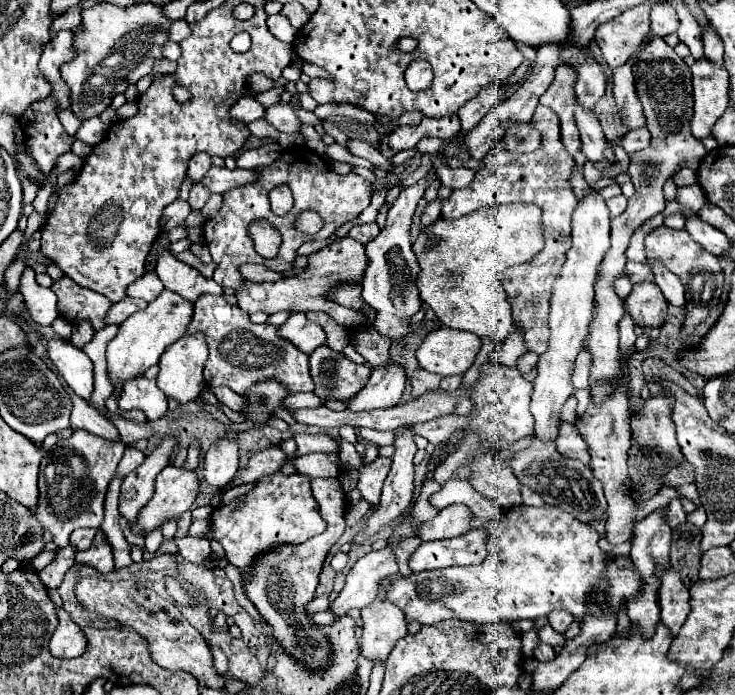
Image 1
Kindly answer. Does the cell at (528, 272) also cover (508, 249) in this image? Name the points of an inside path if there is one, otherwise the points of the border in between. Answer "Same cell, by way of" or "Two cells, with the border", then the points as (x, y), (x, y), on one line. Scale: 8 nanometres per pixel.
Two cells, with the border (501, 273), (509, 267), (528, 263), (543, 250), (544, 239)

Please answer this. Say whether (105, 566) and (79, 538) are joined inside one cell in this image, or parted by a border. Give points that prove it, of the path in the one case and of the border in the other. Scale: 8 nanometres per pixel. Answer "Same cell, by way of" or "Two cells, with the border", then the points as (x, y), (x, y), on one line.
Two cells, with the border (76, 552), (89, 549), (89, 547), (92, 545), (93, 539), (95, 538), (96, 530)

